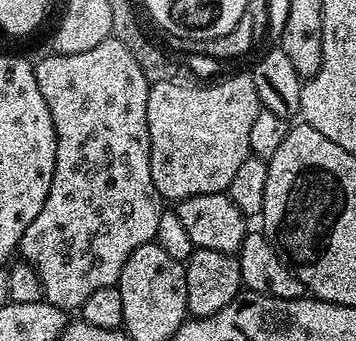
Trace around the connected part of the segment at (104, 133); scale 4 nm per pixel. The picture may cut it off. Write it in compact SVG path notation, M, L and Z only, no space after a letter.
M109 38L98 42L94 50L86 50L83 54L47 54L39 61L35 61L34 67L38 78L38 90L42 98L46 98L46 106L50 106L50 118L54 118L56 128L56 161L54 162L54 178L50 182L50 194L46 194L46 202L42 202L42 210L38 210L38 218L26 226L26 234L20 239L19 255L27 264L32 264L42 282L44 299L49 304L65 310L78 310L94 290L114 288L120 283L122 266L126 266L126 258L138 250L138 246L151 244L156 239L158 230L158 218L162 211L162 197L154 186L154 178L150 174L150 130L146 122L146 102L148 101L149 82L146 74L142 74L142 66L130 54L126 45L115 38Z

